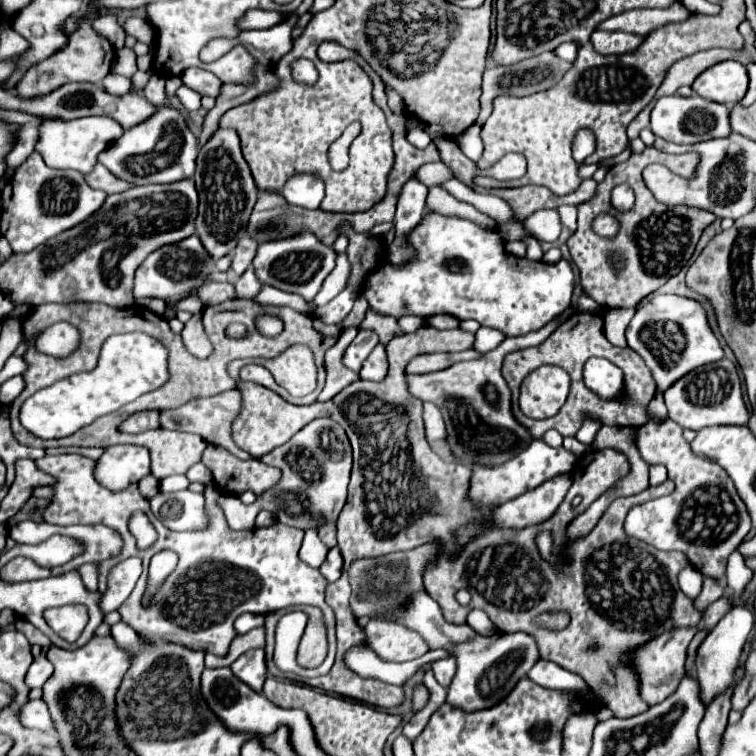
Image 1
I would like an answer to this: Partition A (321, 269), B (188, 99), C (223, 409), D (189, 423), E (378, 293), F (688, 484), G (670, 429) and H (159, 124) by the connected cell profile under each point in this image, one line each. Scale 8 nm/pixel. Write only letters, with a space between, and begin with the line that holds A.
A
B
C D
E
F G
H

